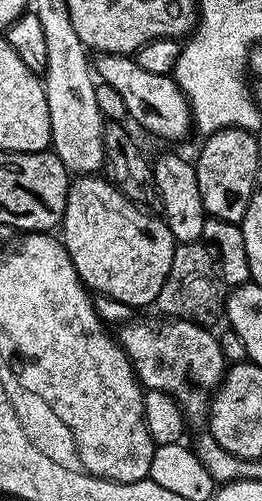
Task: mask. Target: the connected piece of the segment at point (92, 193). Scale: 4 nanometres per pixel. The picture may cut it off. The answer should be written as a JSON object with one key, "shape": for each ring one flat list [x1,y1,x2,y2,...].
{"shape":[[80,174,68,185,62,243,70,254,74,270,93,293,109,296,134,310,140,310,147,304,155,305,162,282,166,282,166,274,170,274,170,262,174,262,177,245,163,219,156,217,155,220,148,212,151,211,127,200,103,175]]}

